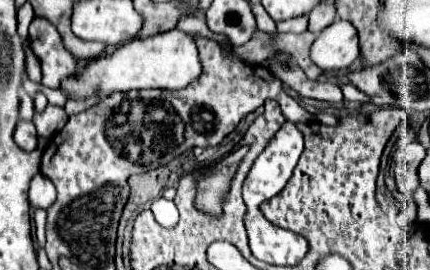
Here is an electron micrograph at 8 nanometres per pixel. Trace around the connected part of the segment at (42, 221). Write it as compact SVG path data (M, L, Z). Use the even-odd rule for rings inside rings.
M34 211L34 225L36 225L36 243L44 245L44 225L46 225L46 211Z

